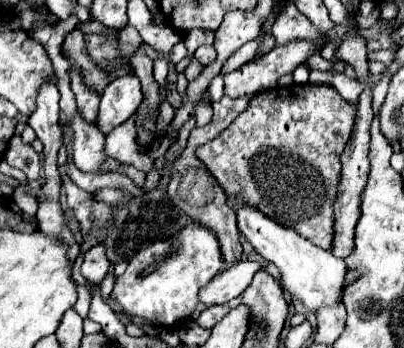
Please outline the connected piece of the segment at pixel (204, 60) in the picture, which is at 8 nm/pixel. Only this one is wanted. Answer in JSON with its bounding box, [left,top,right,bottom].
[195,45,217,66]

